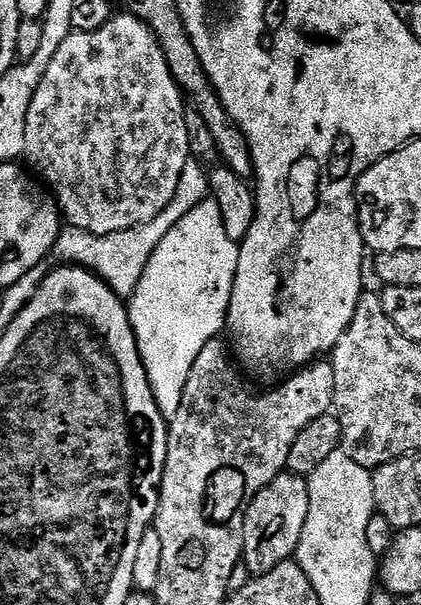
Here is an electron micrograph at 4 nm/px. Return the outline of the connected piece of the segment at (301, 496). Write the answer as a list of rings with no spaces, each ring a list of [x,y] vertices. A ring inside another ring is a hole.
[[[283,472],[274,477],[252,500],[244,520],[244,561],[251,575],[272,572],[281,562],[289,562],[298,553],[300,536],[308,520],[310,484],[303,475]]]

